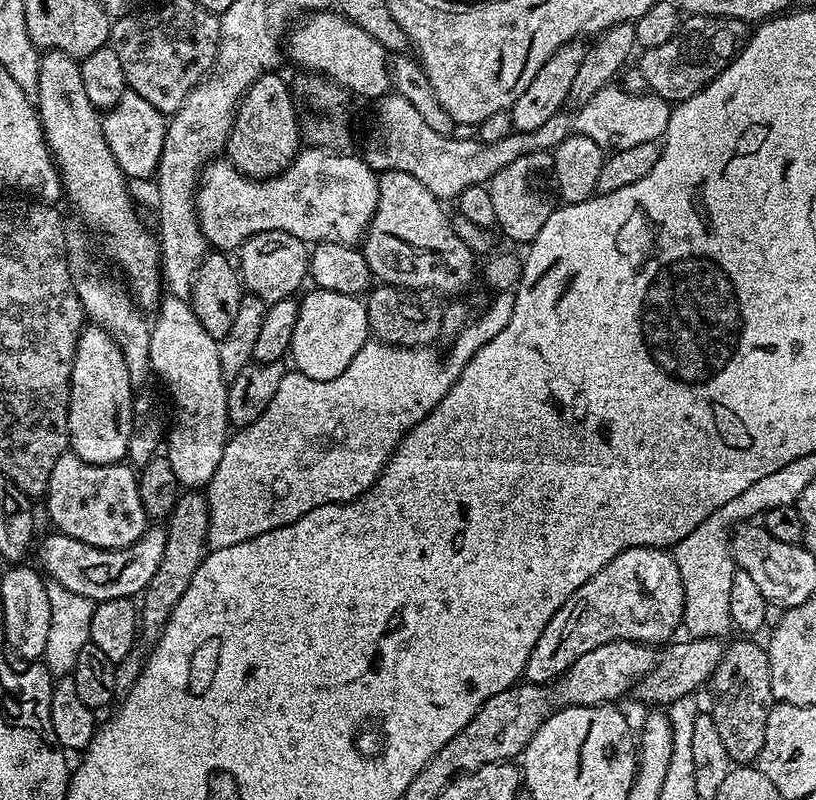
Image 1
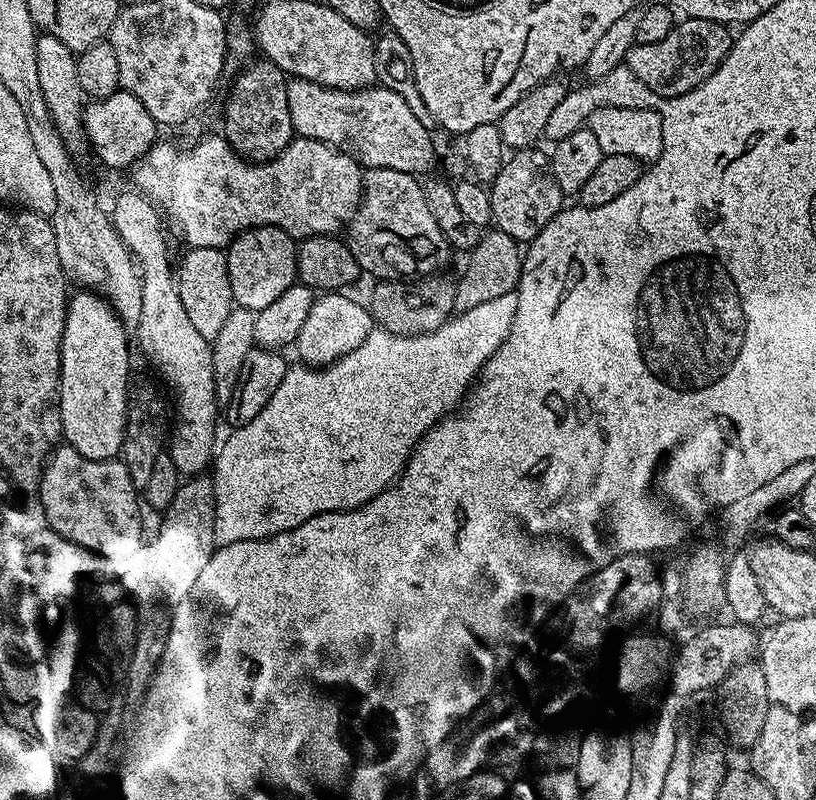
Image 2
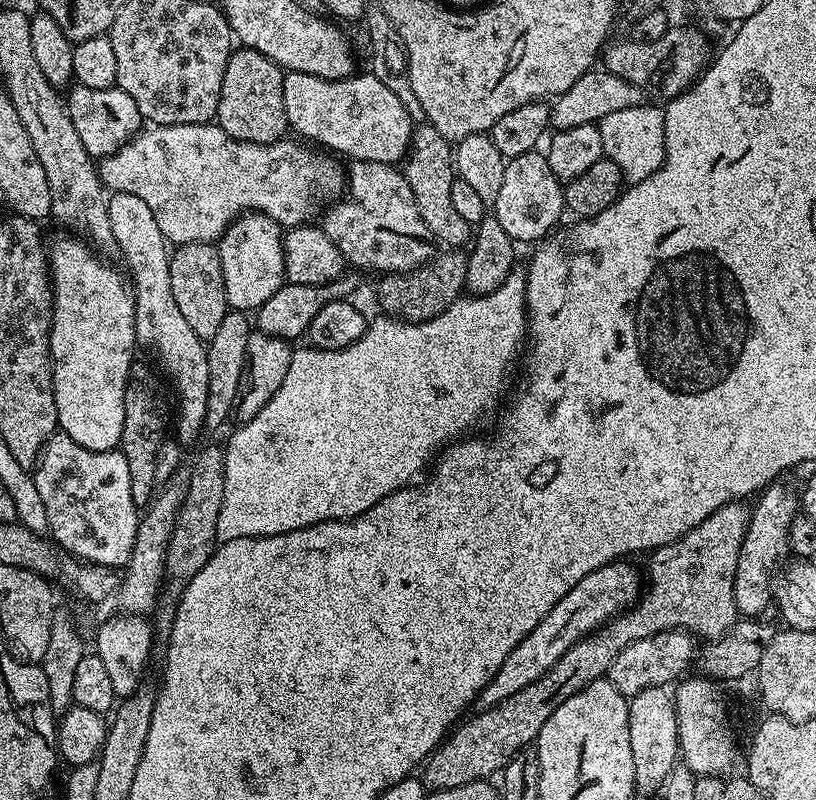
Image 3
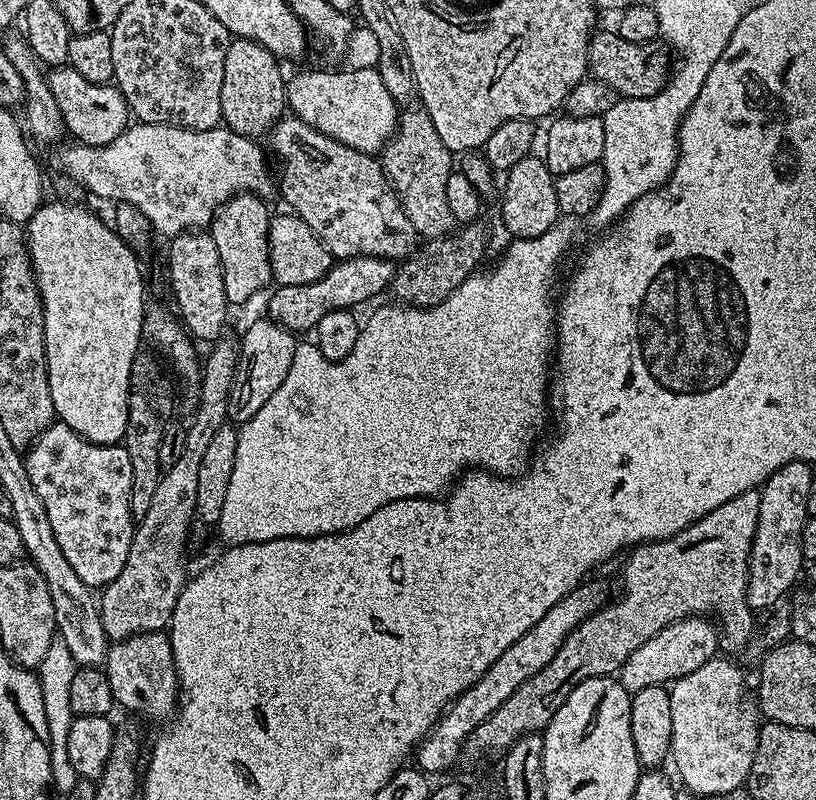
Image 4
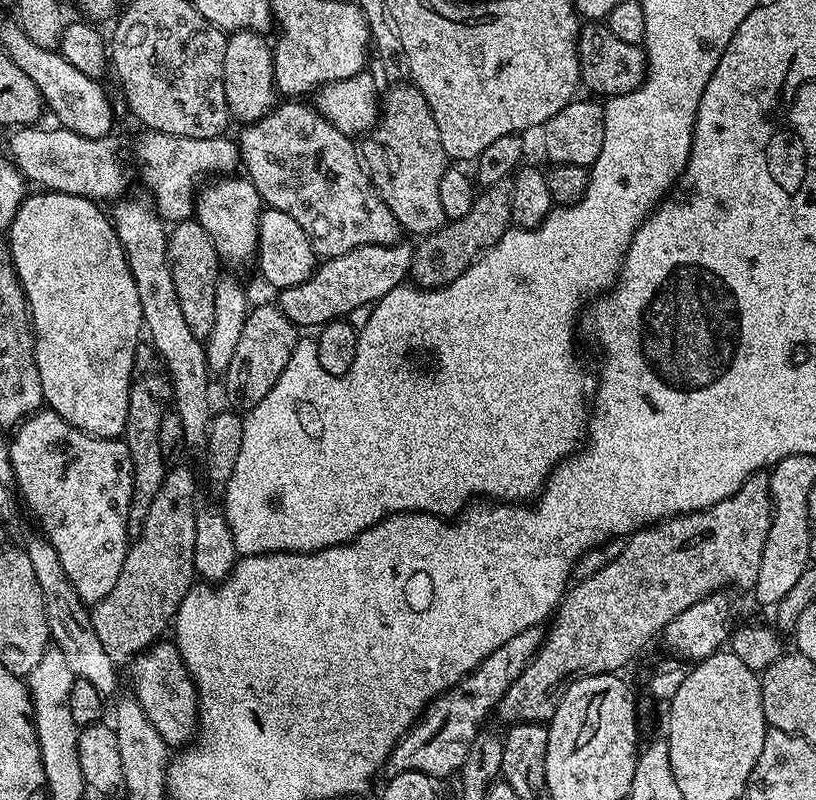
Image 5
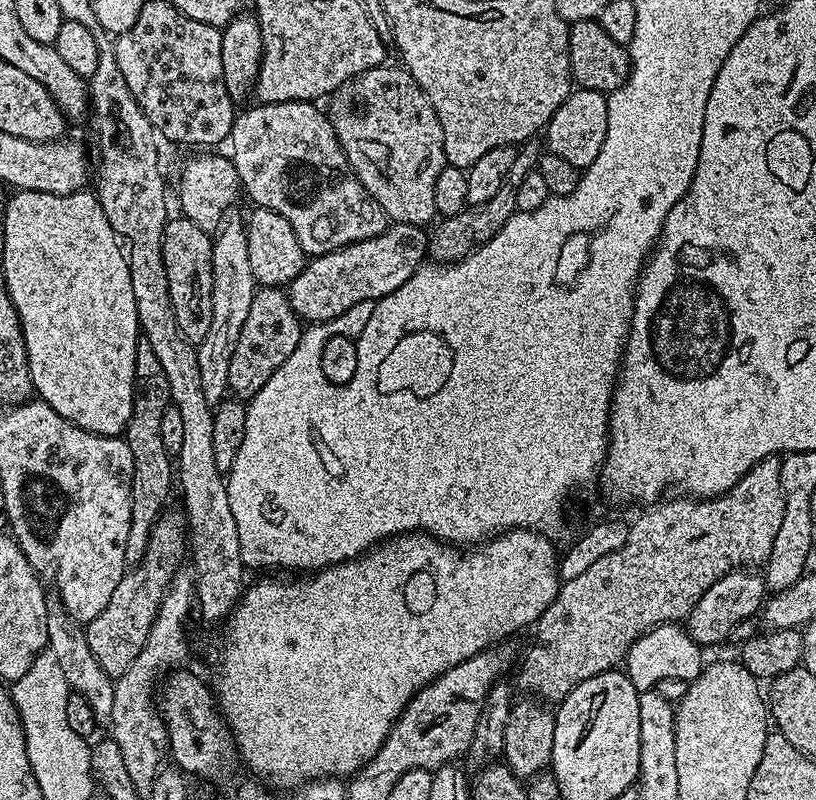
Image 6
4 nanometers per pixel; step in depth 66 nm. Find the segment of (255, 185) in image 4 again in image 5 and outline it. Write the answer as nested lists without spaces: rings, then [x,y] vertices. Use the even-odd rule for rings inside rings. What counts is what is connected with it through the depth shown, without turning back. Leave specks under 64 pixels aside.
[[[20,126],[8,140],[7,155],[10,157],[16,169],[24,175],[29,185],[41,184],[41,189],[49,192],[61,192],[62,194],[74,194],[84,196],[87,200],[97,202],[115,201],[125,195],[124,168],[116,161],[116,148],[111,144],[111,139],[95,140],[94,138],[82,138],[82,134],[74,134],[70,130],[59,126],[52,128],[40,128],[41,126]],[[154,131],[144,135],[148,136],[142,137],[136,144],[140,176],[144,179],[145,186],[152,191],[150,196],[157,212],[168,222],[179,222],[193,215],[198,185],[201,181],[217,174],[235,173],[240,164],[237,141],[228,140],[227,135],[214,138],[178,138],[174,134]]]

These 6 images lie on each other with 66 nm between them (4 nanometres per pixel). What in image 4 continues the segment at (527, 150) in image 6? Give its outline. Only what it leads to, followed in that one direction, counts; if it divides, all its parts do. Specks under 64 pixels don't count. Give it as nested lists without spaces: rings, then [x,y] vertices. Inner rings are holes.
[[[483,223],[468,224],[459,227],[455,234],[447,236],[433,237],[426,244],[423,244],[409,257],[405,257],[397,267],[396,274],[390,285],[390,290],[395,299],[411,304],[413,307],[428,307],[437,305],[438,302],[444,301],[451,293],[454,292],[466,280],[468,276],[477,271],[480,260],[486,250],[486,232]]]

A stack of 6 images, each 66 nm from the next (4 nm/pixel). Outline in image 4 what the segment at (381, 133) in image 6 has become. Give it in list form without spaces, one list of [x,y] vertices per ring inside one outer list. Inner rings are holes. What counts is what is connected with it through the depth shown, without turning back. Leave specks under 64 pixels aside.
[[[422,106],[415,107],[405,107],[399,113],[399,124],[378,159],[417,237],[447,236],[457,227],[454,214],[450,214],[450,205],[446,202],[446,178],[450,178],[454,171],[454,154],[442,142],[442,138],[438,138],[438,130],[434,130],[430,114],[426,114]]]

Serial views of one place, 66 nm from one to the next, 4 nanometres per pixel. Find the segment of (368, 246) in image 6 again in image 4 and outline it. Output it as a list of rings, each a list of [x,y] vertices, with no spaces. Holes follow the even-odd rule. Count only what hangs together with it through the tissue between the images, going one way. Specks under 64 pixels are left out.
[[[355,256],[349,260],[333,263],[332,269],[318,282],[310,282],[306,286],[276,286],[271,289],[272,297],[268,300],[267,319],[280,324],[293,334],[301,334],[315,329],[319,320],[332,311],[344,309],[356,310],[359,304],[372,300],[389,291],[395,277],[397,265],[381,256]]]

